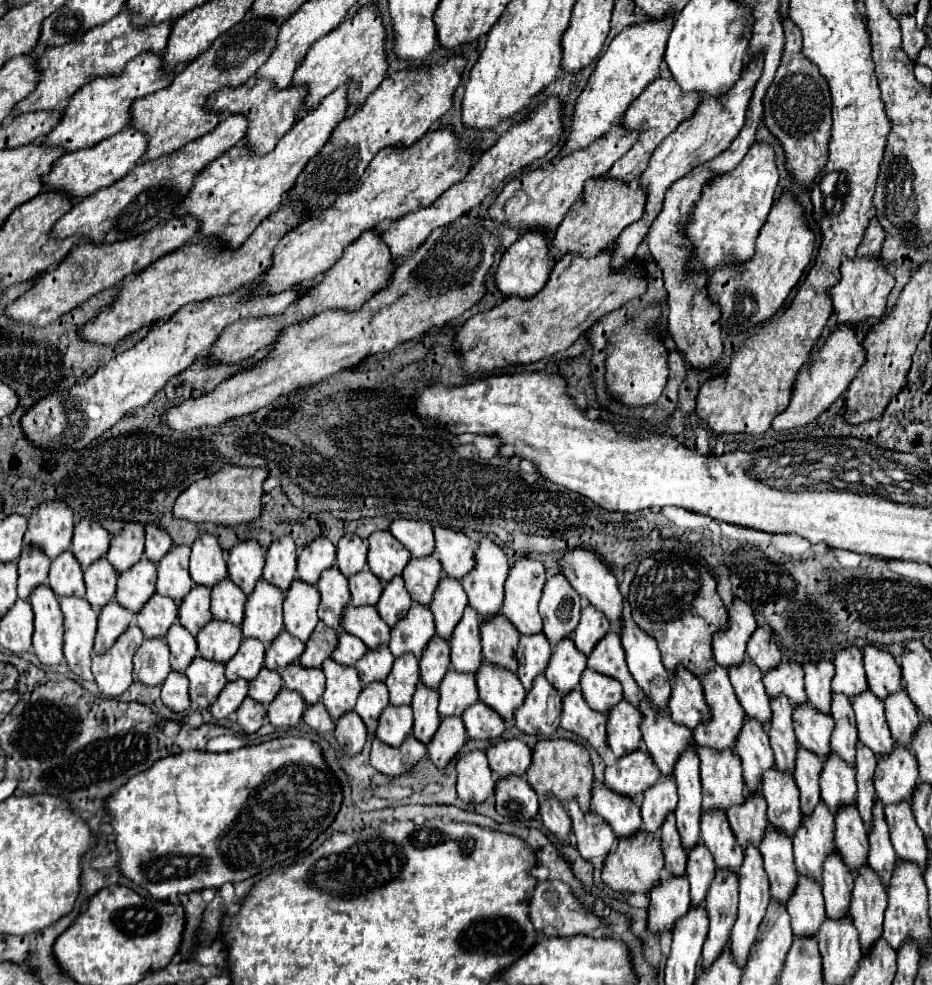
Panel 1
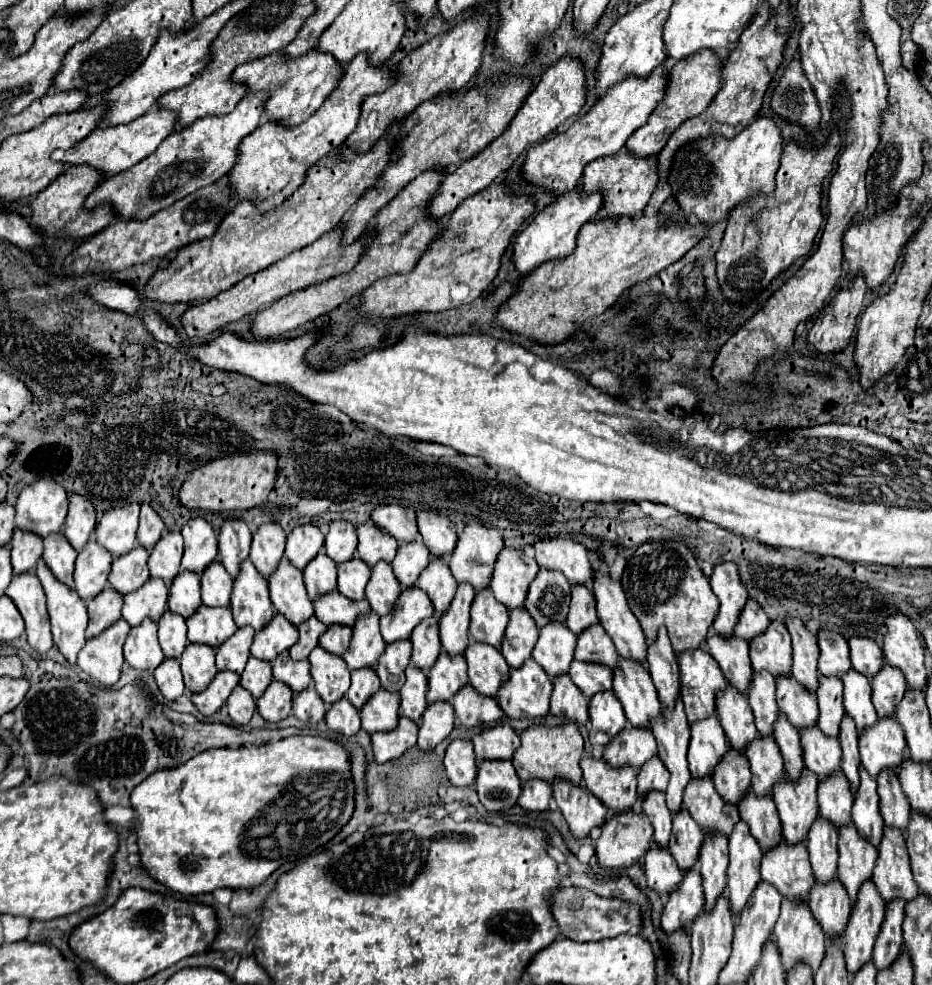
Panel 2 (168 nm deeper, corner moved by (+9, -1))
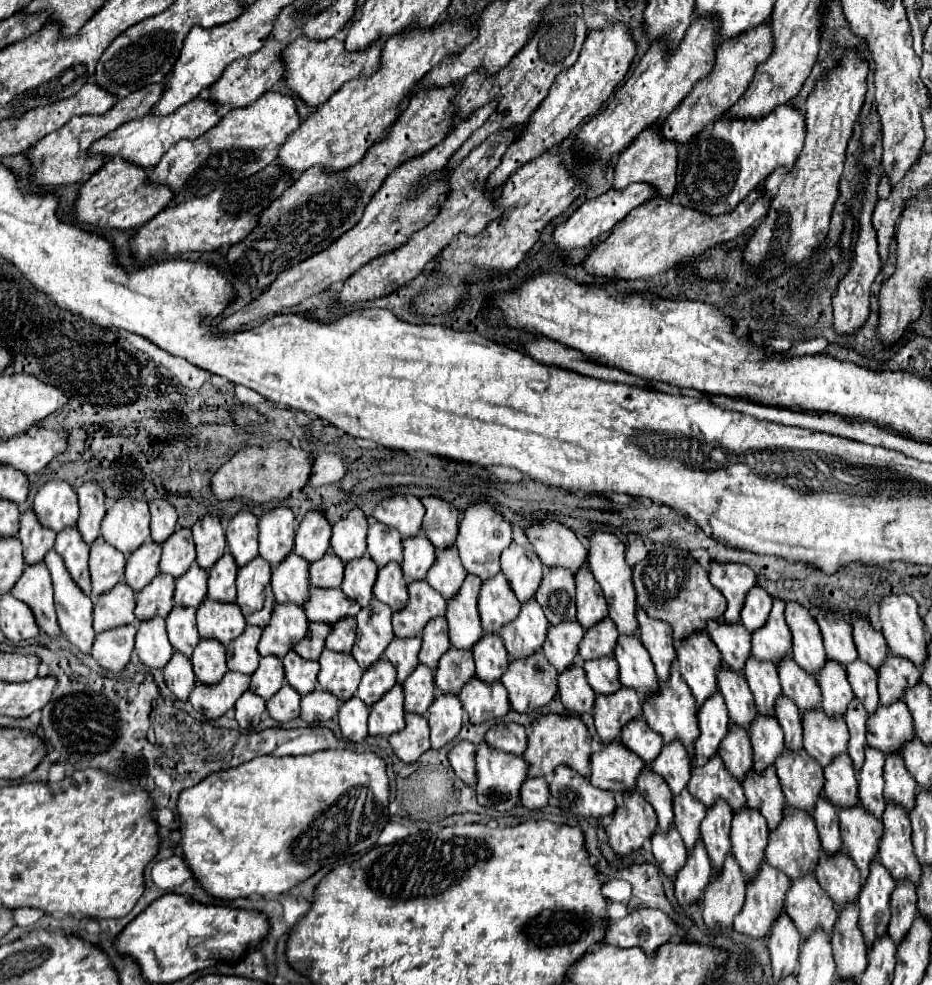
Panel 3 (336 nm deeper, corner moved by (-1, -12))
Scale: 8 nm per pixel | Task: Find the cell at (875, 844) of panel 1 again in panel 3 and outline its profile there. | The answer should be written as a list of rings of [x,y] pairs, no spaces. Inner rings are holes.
[[[866,745],[866,759],[862,769],[858,771],[858,797],[862,807],[866,811],[874,813],[880,817],[884,813],[886,801],[884,801],[884,777],[882,777],[882,767],[884,767],[884,753],[878,749],[872,749]]]

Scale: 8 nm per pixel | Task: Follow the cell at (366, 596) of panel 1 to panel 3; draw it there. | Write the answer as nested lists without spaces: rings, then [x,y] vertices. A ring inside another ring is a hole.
[[[368,555],[348,561],[344,569],[342,591],[364,607],[372,599],[372,585],[376,581],[376,571],[378,567]]]

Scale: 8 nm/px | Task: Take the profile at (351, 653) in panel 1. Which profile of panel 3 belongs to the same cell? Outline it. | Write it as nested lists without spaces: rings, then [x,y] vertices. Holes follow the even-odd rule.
[[[344,617],[332,625],[332,633],[326,637],[326,647],[332,651],[350,653],[356,641],[356,619]]]

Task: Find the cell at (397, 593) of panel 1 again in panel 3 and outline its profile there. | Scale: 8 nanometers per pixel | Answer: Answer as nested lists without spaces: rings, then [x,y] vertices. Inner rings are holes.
[[[390,563],[378,569],[378,579],[372,589],[374,597],[386,605],[390,605],[392,611],[398,611],[406,605],[408,601],[408,591],[406,591],[406,581],[402,575],[402,569],[398,563]]]

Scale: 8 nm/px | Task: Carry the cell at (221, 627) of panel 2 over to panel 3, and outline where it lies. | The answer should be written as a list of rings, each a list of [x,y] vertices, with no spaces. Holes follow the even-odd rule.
[[[206,597],[196,609],[196,625],[202,639],[216,639],[228,645],[234,637],[242,635],[246,621],[236,603],[222,603]]]

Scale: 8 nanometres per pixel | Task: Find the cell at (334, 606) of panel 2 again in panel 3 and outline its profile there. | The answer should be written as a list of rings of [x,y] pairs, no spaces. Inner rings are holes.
[[[310,587],[304,601],[304,611],[308,621],[320,621],[334,625],[340,617],[354,617],[360,605],[348,599],[342,589],[318,589]]]

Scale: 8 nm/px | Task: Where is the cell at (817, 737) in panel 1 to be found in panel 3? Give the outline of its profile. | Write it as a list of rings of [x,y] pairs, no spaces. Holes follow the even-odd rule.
[[[790,655],[778,663],[782,693],[796,701],[800,711],[810,711],[822,707],[822,693],[816,679],[806,673]]]

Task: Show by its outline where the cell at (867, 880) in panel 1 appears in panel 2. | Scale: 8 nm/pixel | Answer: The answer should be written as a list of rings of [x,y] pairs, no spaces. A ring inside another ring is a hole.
[[[844,826],[844,830],[840,830],[838,852],[838,880],[846,888],[850,900],[856,902],[860,886],[872,878],[872,870],[878,860],[878,850],[864,842],[864,838],[856,834],[854,826]]]

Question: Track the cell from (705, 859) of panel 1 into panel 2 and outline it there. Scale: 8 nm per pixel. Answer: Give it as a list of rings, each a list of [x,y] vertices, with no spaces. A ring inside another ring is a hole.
[[[680,810],[678,814],[674,814],[672,838],[668,850],[676,858],[678,868],[682,872],[688,872],[696,866],[702,844],[704,844],[704,832],[696,826],[696,822],[692,822],[692,818],[688,818],[688,812]]]

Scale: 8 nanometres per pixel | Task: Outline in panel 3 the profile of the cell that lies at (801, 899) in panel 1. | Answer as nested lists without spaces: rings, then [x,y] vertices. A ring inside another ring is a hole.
[[[786,805],[780,825],[776,829],[768,831],[766,861],[770,865],[774,865],[776,869],[782,869],[790,879],[796,879],[800,875],[814,871],[818,857],[820,857],[820,849],[822,849],[822,845],[818,841],[818,831],[816,831],[812,815],[802,809],[792,809]]]

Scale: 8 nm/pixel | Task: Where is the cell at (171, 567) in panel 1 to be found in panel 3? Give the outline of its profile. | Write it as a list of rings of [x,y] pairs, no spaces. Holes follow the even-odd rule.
[[[180,527],[162,543],[162,559],[160,573],[170,573],[172,577],[180,577],[194,563],[194,541],[192,529]]]

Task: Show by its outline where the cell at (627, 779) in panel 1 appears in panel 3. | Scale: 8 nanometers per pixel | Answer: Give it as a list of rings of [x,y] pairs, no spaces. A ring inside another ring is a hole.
[[[638,715],[634,721],[628,721],[628,725],[622,729],[622,737],[624,745],[628,749],[632,749],[644,763],[650,763],[658,757],[658,753],[662,751],[662,737],[658,737],[658,733],[654,733],[642,715]]]

